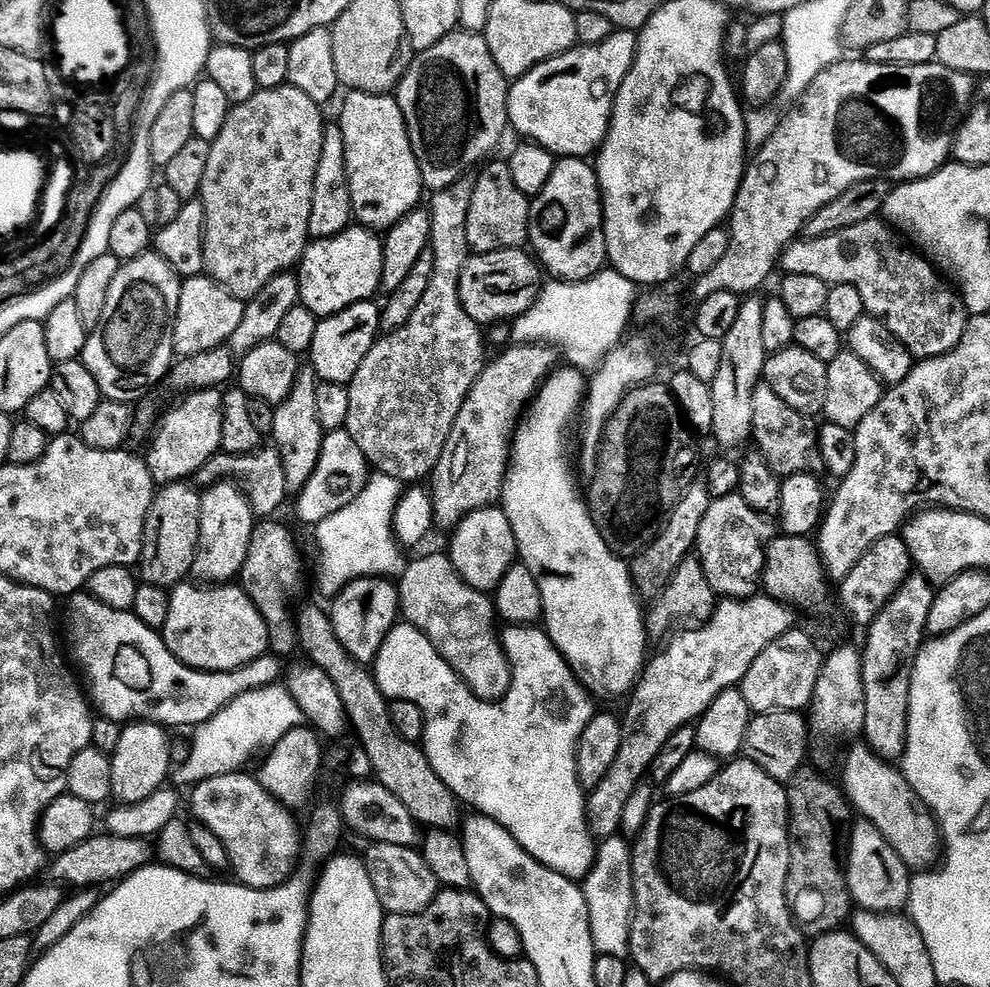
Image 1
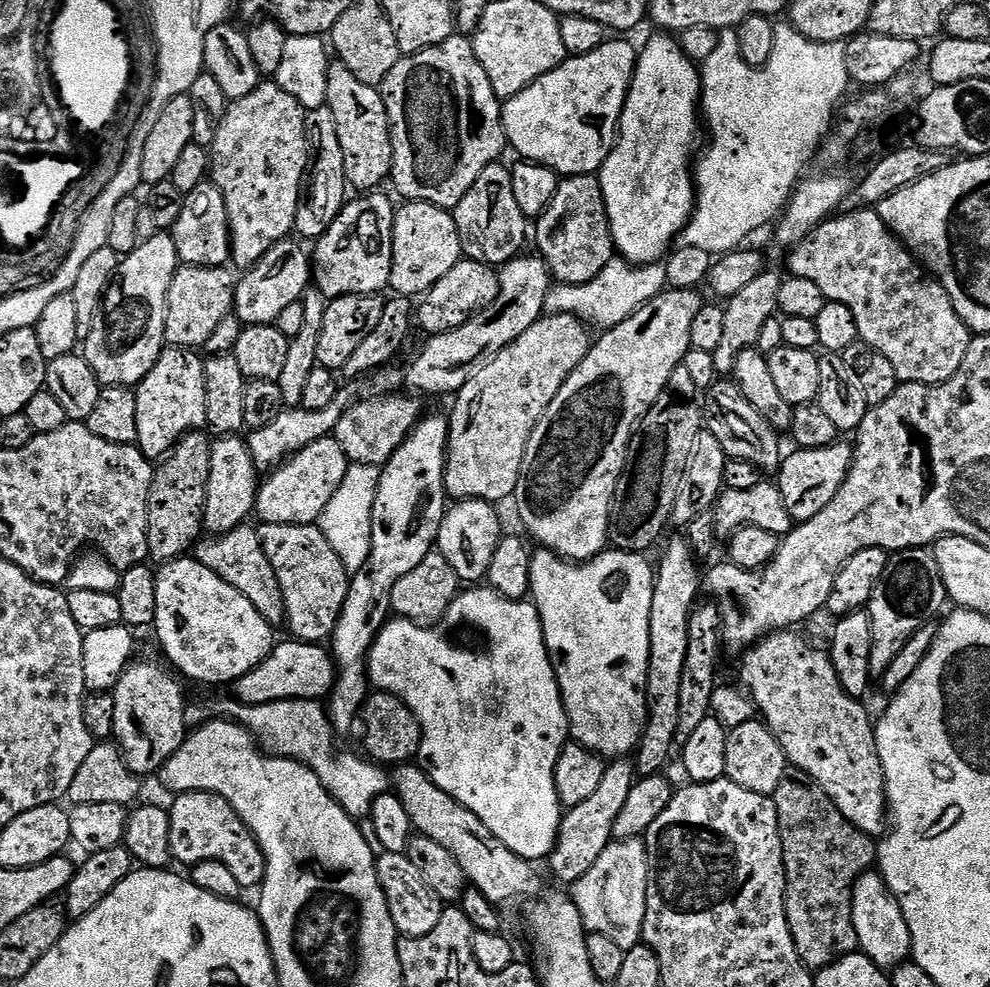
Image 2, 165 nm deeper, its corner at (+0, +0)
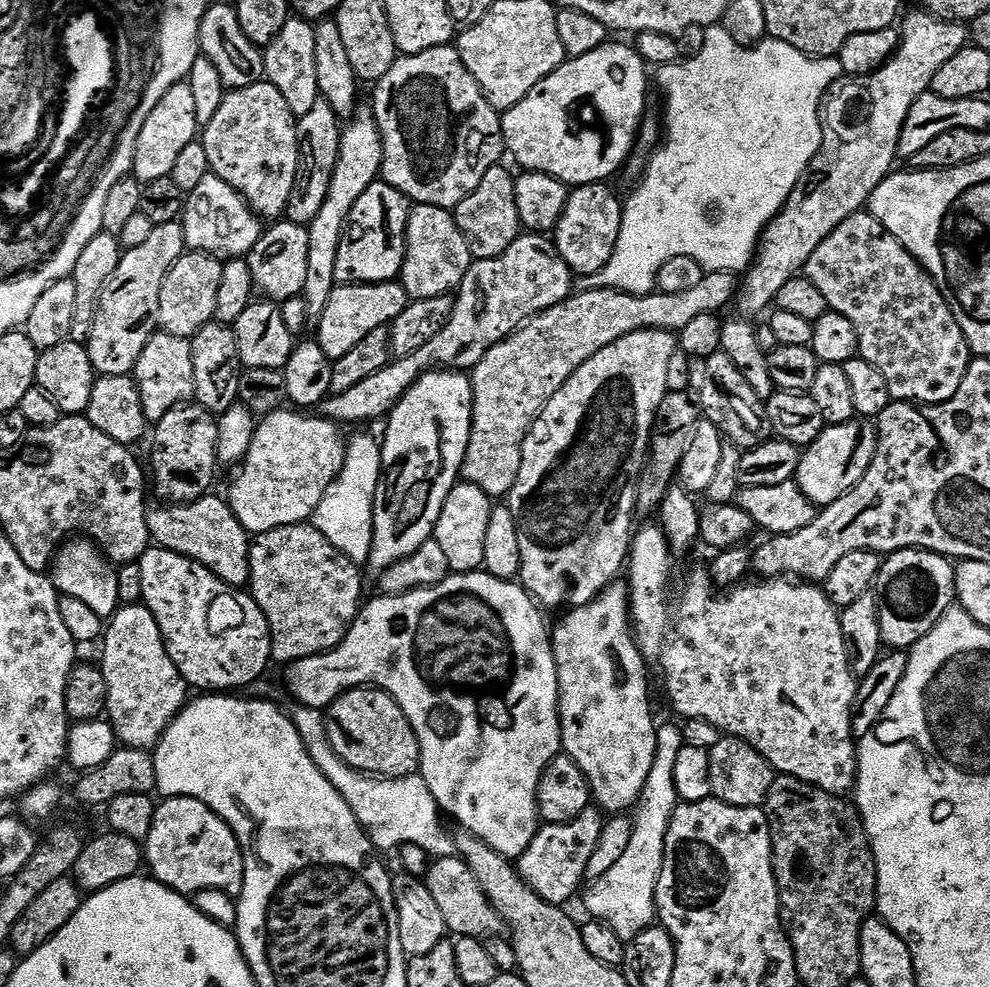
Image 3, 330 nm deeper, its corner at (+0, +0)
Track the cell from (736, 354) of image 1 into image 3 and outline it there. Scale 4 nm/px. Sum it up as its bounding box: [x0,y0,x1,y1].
[734,10,969,317]

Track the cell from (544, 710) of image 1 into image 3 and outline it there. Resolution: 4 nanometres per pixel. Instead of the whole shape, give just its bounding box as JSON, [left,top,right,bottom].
[284,570,562,858]

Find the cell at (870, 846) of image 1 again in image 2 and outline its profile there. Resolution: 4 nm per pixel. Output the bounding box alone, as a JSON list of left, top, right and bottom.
[852,870,911,970]

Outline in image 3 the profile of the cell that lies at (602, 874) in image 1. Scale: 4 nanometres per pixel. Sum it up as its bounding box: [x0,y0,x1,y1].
[583,723,684,941]

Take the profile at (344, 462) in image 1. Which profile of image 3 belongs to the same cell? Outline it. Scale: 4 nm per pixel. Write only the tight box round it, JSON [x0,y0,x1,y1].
[226,410,346,534]

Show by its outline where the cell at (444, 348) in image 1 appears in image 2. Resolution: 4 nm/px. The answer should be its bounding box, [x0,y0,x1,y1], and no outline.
[334,395,422,466]

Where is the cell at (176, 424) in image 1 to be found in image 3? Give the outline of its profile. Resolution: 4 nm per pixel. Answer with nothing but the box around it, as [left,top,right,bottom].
[134,330,196,422]

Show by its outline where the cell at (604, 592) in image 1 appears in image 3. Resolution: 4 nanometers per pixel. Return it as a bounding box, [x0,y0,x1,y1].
[550,582,658,814]

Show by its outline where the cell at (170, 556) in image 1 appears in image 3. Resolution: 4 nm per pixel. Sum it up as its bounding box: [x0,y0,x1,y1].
[150,402,219,505]

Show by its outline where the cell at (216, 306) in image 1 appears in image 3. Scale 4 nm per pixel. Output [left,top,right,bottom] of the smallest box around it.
[158,251,224,340]

